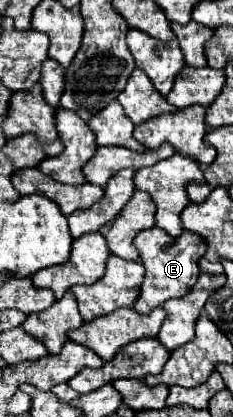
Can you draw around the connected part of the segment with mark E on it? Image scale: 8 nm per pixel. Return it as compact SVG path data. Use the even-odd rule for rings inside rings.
M155 226L138 234L134 240L134 246L140 250L142 264L146 268L142 294L134 304L136 312L148 314L154 308L162 306L170 298L182 298L184 294L190 292L190 286L196 284L194 274L200 272L198 260L206 252L206 242L198 234L184 232L180 238L173 238L165 230Z

